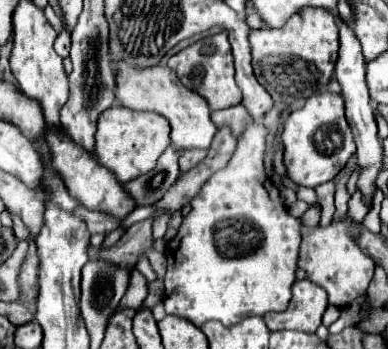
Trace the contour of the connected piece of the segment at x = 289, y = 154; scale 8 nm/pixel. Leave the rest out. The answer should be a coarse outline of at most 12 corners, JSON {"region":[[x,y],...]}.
{"region":[[309,97],[287,117],[287,177],[331,181],[355,153],[343,97]]}

